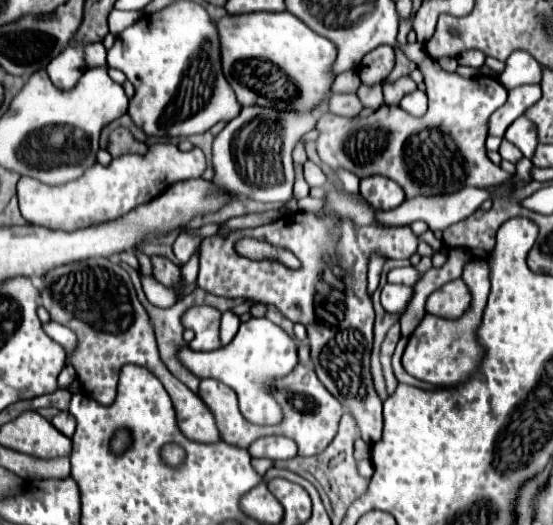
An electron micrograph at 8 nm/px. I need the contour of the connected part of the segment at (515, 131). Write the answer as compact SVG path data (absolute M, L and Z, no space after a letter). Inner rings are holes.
M519 116L505 132L505 138L509 142L513 142L521 152L523 156L531 158L533 152L535 152L535 146L537 146L537 130L535 130L535 124L527 118L527 116Z

